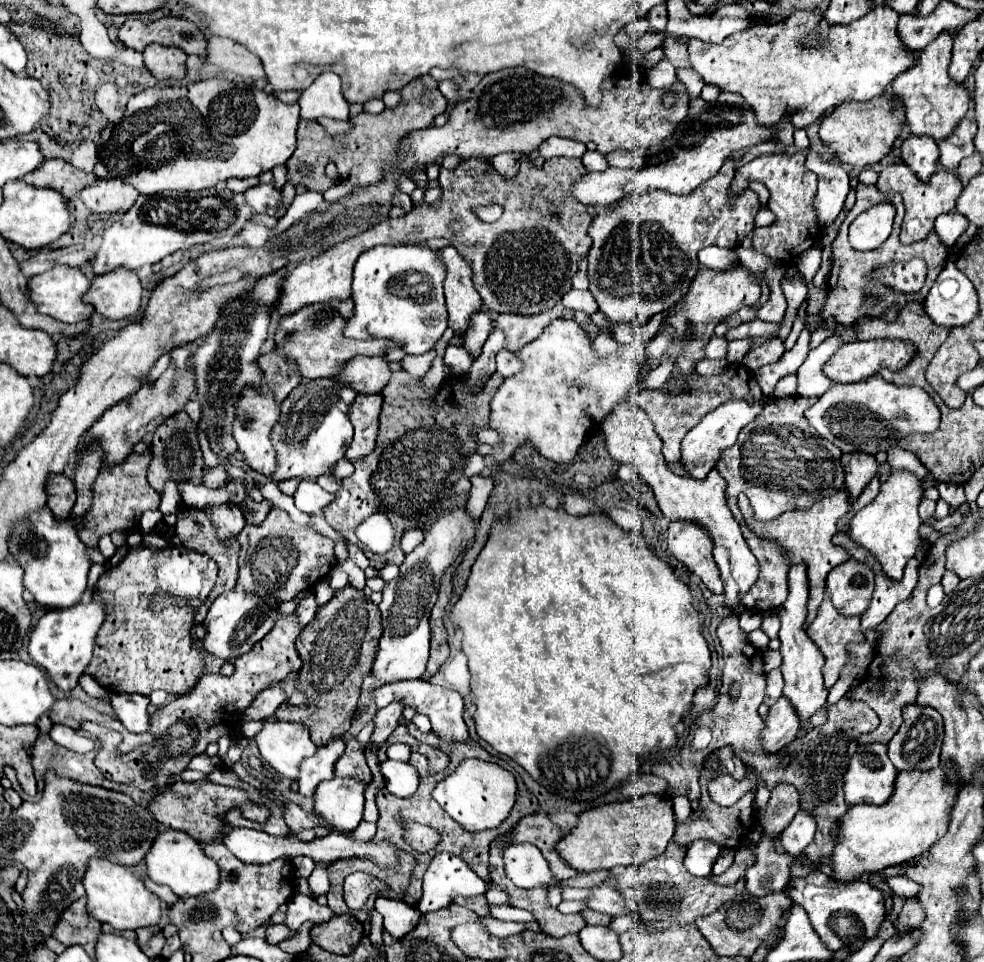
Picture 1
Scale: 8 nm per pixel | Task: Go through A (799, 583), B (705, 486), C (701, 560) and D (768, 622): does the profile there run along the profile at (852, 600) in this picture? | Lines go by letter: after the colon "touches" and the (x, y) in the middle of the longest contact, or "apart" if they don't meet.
A: apart
B: apart
C: apart
D: apart

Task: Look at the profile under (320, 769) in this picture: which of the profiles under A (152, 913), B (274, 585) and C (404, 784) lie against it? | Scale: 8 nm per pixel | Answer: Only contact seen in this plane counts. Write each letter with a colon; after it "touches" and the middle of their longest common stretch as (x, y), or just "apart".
A: apart
B: apart
C: apart

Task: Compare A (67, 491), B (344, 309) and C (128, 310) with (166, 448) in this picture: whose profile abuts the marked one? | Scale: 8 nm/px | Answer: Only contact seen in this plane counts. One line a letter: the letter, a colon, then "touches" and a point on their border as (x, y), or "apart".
A: apart
B: apart
C: apart

